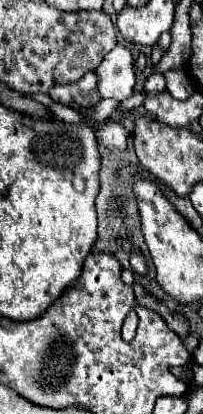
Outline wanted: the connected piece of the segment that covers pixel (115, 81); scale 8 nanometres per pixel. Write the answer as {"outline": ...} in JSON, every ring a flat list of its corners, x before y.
{"outline":[[116,45,96,69,98,75,98,95,102,99,124,101,132,95,136,73,130,51,124,45]]}

